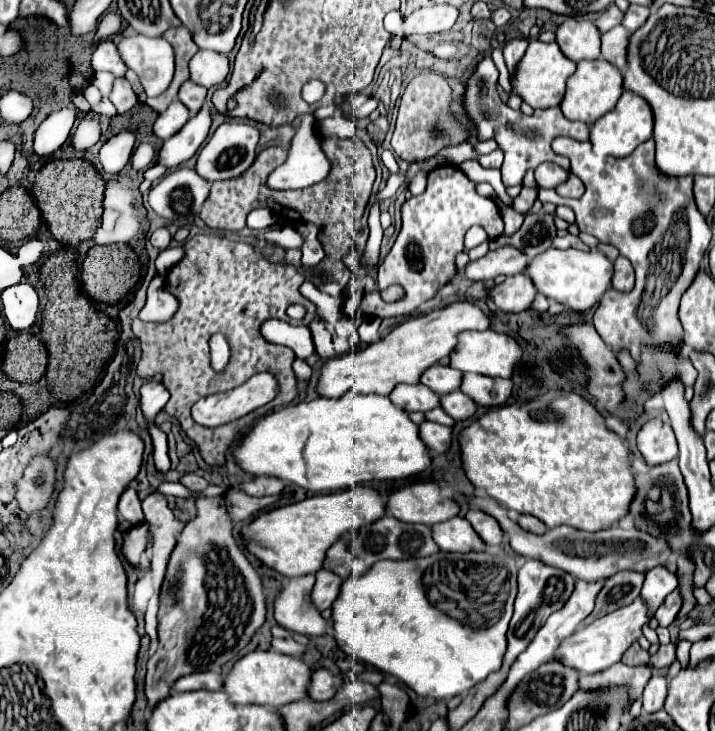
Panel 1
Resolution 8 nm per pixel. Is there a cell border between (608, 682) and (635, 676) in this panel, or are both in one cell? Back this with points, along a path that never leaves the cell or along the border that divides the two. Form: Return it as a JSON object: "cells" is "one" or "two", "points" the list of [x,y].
{"cells":"one","points":[[624,680]]}

